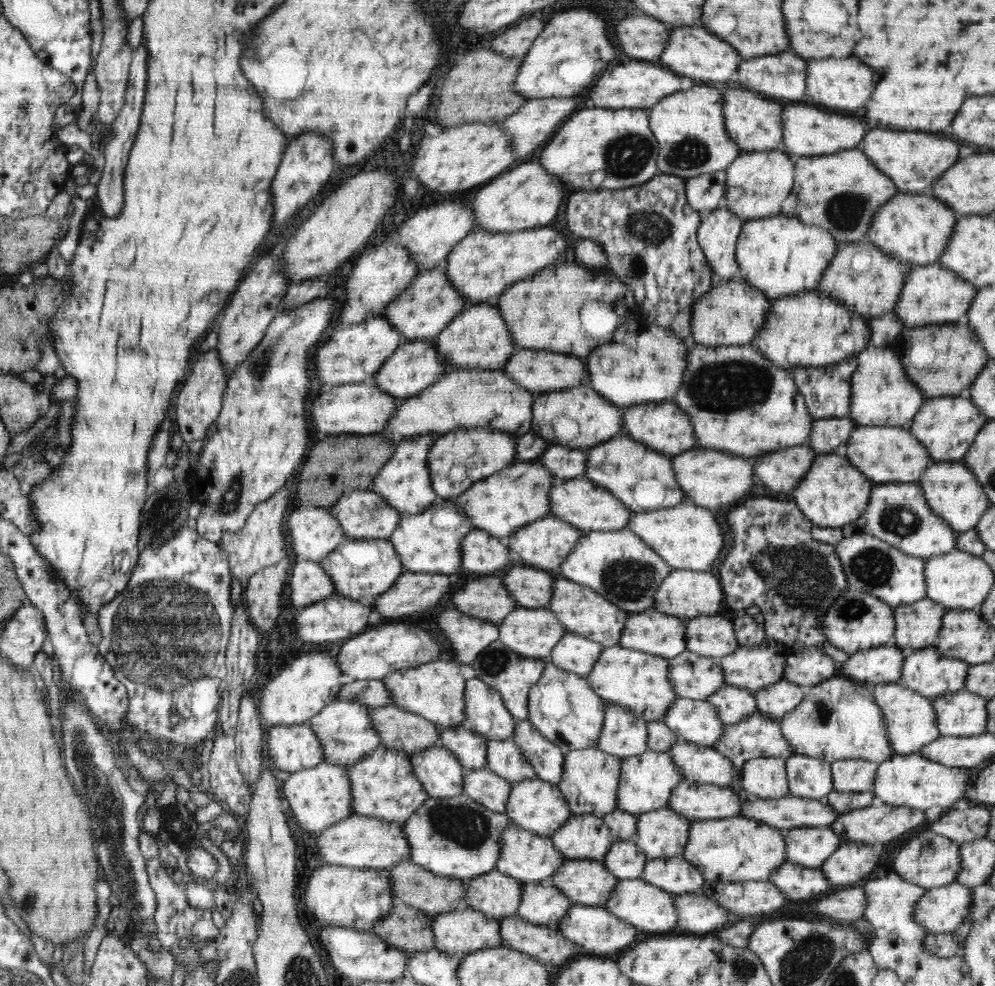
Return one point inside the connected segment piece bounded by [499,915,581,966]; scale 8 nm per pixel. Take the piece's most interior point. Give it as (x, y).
(544, 943)

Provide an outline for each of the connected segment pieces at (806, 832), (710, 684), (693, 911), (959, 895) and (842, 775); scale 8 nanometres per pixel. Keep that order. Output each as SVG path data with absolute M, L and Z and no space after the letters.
M830 827L792 828L783 835L788 862L806 868L820 868L842 844Z
M688 650L669 660L668 676L680 698L707 700L725 684L719 661Z
M701 891L673 897L678 932L717 932L728 924L730 913Z
M957 880L927 890L914 905L914 921L926 933L953 934L970 916L972 888Z
M862 759L837 760L831 763L834 790L848 793L872 791L878 765Z

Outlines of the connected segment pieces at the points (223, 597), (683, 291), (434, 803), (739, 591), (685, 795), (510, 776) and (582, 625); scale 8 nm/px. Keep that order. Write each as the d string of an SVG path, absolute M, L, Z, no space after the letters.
M191 522L182 525L174 536L165 540L162 544L152 547L146 545L138 555L137 567L133 570L133 576L130 576L129 585L125 591L118 594L114 600L104 604L98 613L99 627L102 631L102 640L98 642L100 654L112 666L114 674L122 684L126 686L130 694L130 706L126 712L126 719L130 725L134 725L137 734L143 738L157 739L160 736L173 739L173 744L182 744L186 748L197 750L202 747L202 742L206 740L206 735L216 726L219 717L220 697L222 696L222 684L226 684L226 646L230 638L230 624L232 624L232 603L230 603L230 590L232 590L232 576L229 569L229 555L221 547L219 541L205 538L197 532L196 527Z
M659 172L653 179L650 179L644 184L633 186L630 188L622 189L621 191L607 191L604 189L594 189L591 191L574 191L566 202L566 230L570 236L574 238L591 238L593 242L597 242L603 249L607 259L606 268L614 272L614 276L617 276L631 292L634 293L634 301L638 305L639 310L644 314L644 318L649 325L656 325L664 329L673 330L673 333L678 337L684 339L685 337L692 336L692 329L690 329L690 318L692 318L692 306L694 301L702 300L702 296L708 292L713 285L717 282L710 265L707 263L705 254L699 247L697 241L697 228L702 218L698 214L697 210L694 210L687 201L685 193L685 179L682 177L664 174Z
M461 795L448 799L428 797L408 818L403 831L410 845L412 863L442 877L465 882L496 869L502 831L512 825L514 822L508 815L490 811Z
M753 498L740 502L740 506L728 512L726 516L726 526L728 526L726 532L732 538L732 546L728 548L722 562L718 564L718 579L723 588L724 602L732 610L755 612L760 623L763 624L765 636L782 642L793 651L818 647L827 640L821 630L821 616L849 588L843 564L837 557L835 547L816 540L811 535L813 525L793 500Z
M682 779L672 790L669 809L690 822L740 817L743 795L730 787L718 787Z
M513 739L489 740L486 743L486 768L490 769L494 775L510 783L537 778L529 760Z
M563 578L554 581L549 609L558 617L566 632L585 636L603 647L619 644L625 618L630 615L590 587Z

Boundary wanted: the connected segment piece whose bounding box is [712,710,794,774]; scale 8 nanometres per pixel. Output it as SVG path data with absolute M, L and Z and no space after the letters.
M758 710L748 718L734 724L725 725L722 736L712 746L715 750L732 763L733 768L740 774L743 764L758 757L782 758L787 760L794 754L783 738L779 721L767 718Z

